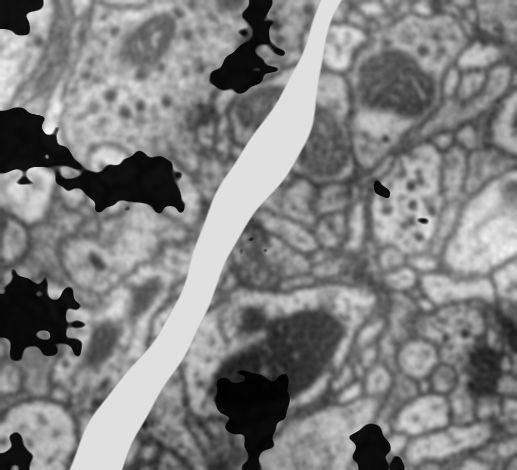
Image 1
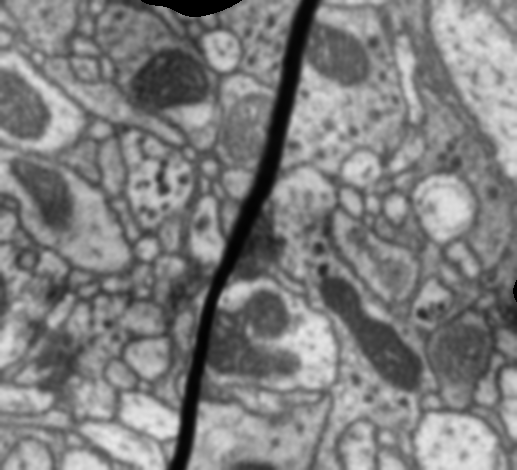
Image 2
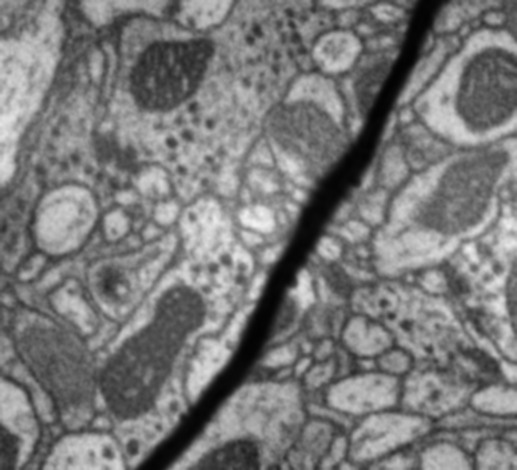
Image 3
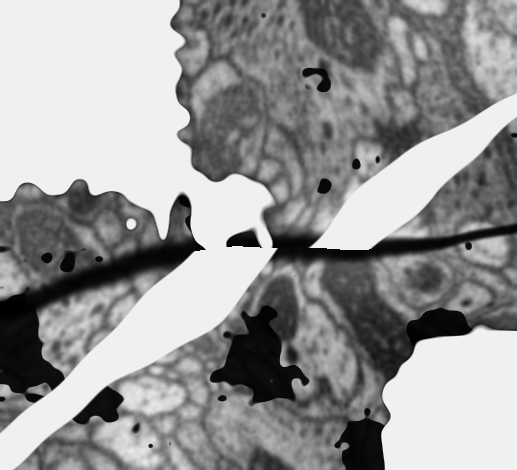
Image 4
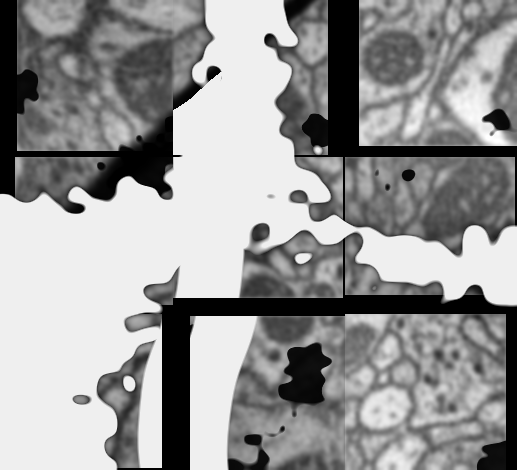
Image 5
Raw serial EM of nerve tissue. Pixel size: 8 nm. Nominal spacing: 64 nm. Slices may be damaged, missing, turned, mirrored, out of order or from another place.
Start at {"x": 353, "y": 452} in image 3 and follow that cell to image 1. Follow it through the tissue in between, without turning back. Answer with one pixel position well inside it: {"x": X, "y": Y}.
{"x": 440, "y": 447}

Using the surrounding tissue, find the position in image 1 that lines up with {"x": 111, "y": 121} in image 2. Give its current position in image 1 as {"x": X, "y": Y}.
{"x": 450, "y": 132}

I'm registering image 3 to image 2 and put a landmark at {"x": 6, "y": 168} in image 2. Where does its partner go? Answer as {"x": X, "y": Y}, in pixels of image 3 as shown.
{"x": 513, "y": 157}

